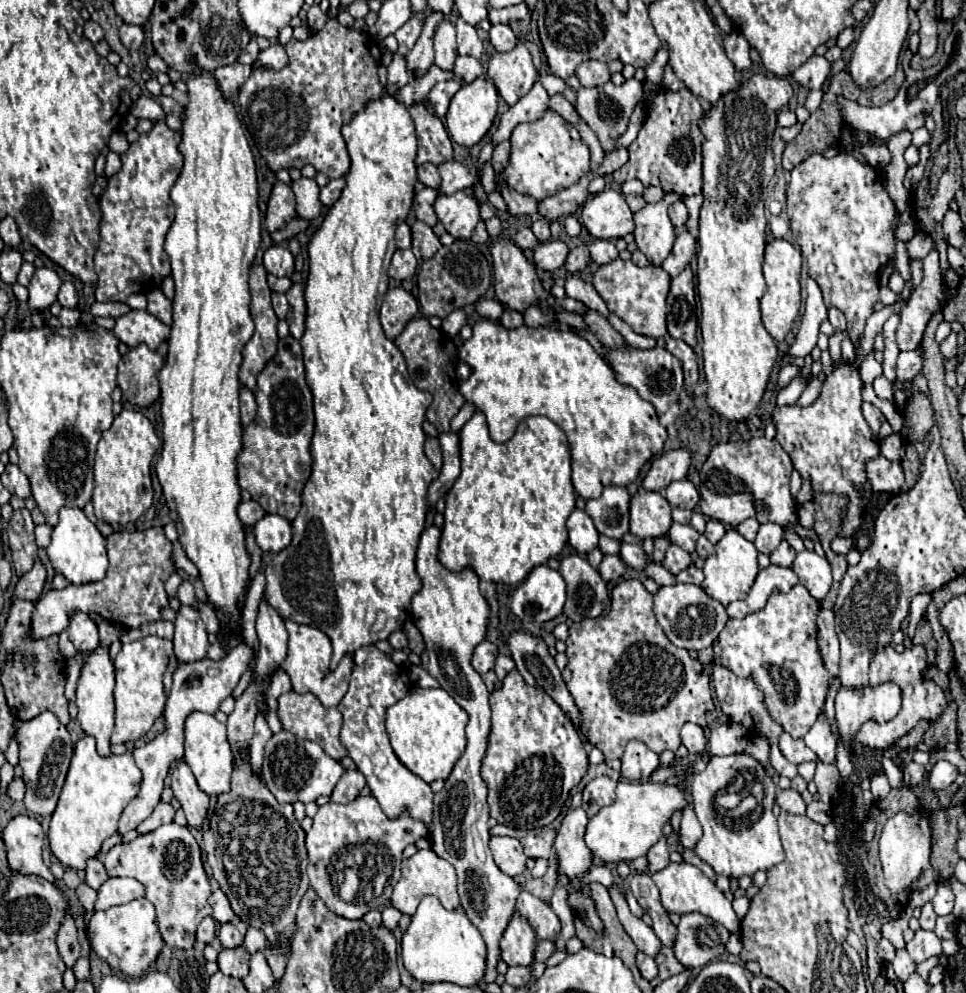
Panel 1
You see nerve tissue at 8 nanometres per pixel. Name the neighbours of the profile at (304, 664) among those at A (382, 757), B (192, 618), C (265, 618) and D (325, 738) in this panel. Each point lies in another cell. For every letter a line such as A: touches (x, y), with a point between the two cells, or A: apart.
A: touches (349, 680)
B: apart
C: touches (287, 643)
D: touches (314, 696)

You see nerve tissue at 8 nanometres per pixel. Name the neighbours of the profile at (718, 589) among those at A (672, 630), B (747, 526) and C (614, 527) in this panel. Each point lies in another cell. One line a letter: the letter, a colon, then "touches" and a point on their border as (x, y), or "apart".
A: touches (711, 596)
B: touches (743, 536)
C: apart

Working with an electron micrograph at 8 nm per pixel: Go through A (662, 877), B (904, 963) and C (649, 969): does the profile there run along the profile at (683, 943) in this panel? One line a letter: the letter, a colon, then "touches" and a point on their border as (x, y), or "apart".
A: touches (710, 918)
B: apart
C: apart

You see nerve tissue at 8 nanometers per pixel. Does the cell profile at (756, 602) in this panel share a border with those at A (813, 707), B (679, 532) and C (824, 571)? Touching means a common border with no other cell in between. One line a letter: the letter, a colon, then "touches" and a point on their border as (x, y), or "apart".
A: touches (765, 604)
B: apart
C: touches (796, 574)

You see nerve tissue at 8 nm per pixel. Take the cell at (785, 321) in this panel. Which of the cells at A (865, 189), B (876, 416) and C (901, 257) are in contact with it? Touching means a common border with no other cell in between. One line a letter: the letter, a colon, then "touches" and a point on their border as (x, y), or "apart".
A: touches (800, 250)
B: apart
C: apart

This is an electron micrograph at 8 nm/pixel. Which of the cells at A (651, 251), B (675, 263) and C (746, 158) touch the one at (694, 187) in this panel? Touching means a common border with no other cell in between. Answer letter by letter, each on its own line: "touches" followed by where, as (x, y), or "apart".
A: touches (675, 193)
B: apart
C: touches (702, 149)

